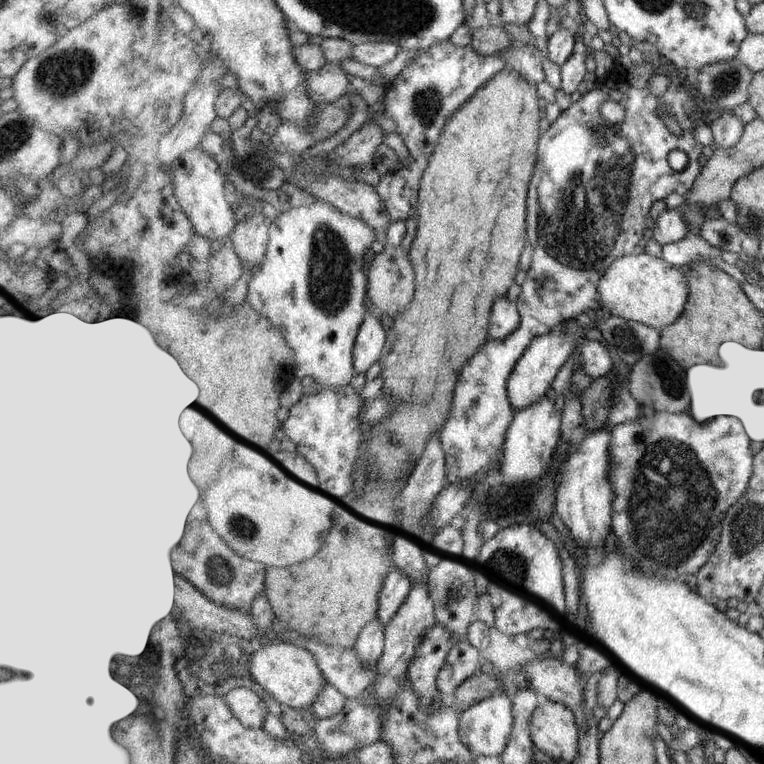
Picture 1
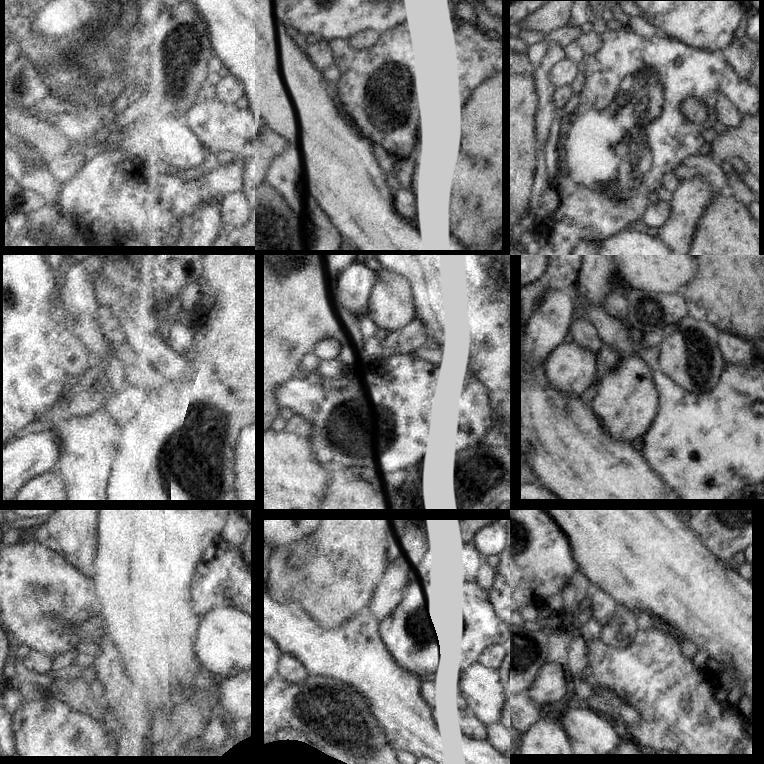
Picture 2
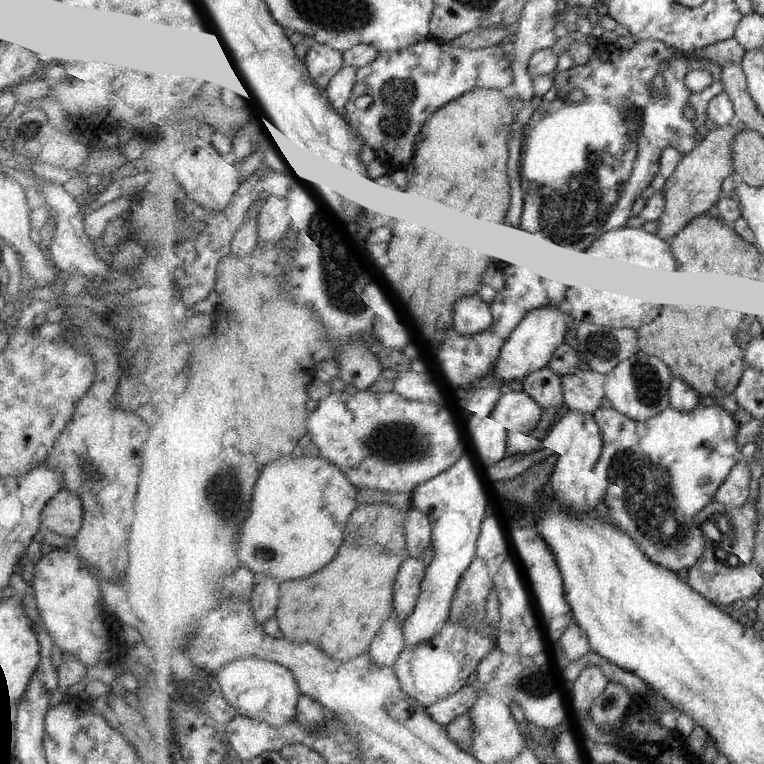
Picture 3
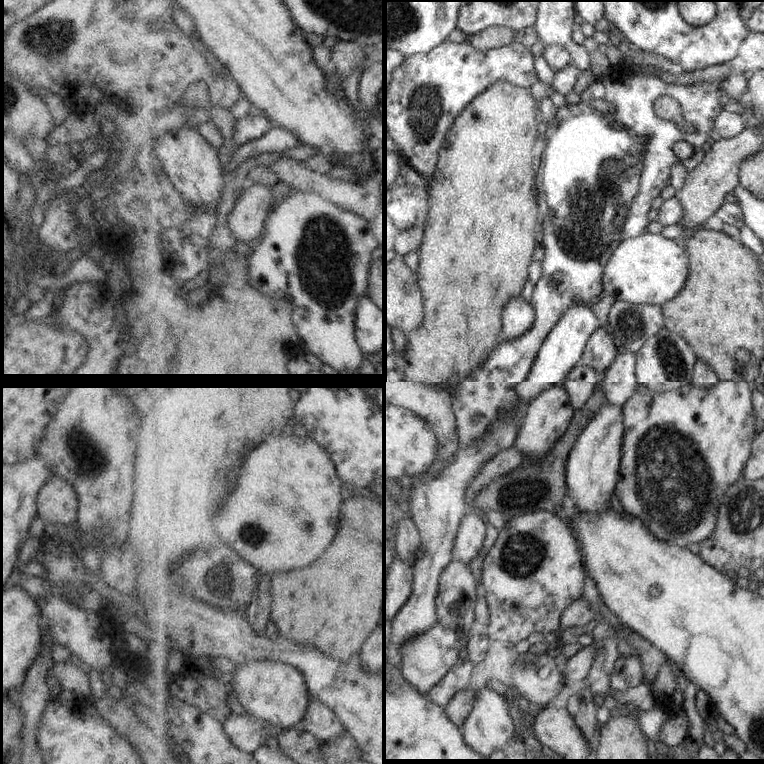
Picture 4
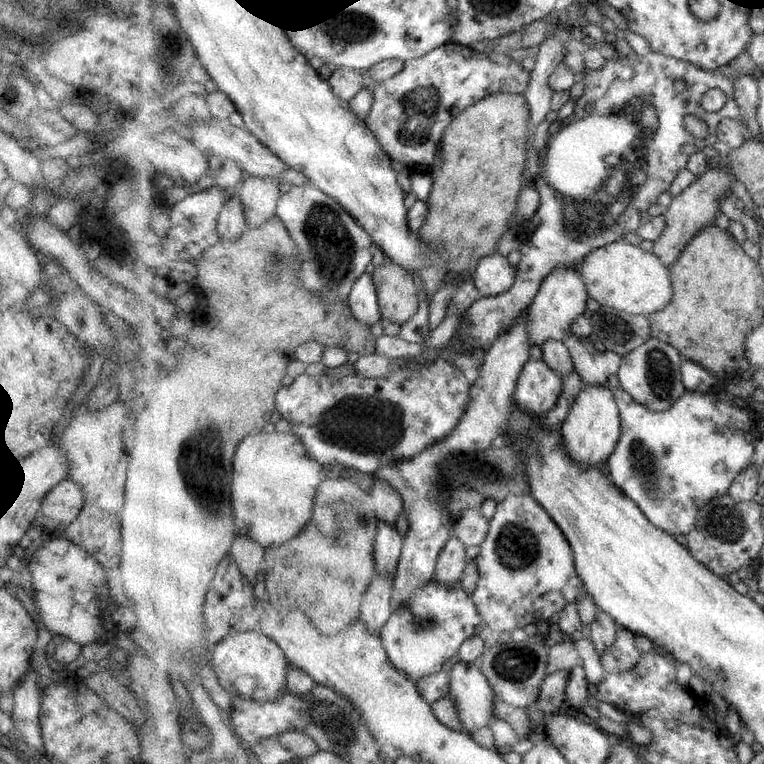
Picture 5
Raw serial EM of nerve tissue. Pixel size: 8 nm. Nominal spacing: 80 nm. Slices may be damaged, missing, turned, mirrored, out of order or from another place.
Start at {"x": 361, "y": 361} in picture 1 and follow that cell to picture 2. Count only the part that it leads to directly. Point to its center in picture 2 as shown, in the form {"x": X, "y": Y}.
{"x": 355, "y": 283}

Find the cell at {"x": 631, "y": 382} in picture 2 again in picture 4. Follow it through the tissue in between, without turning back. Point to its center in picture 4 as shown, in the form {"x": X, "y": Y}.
{"x": 594, "y": 469}

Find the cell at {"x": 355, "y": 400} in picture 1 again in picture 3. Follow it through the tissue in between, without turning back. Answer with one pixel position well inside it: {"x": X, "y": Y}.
{"x": 402, "y": 444}

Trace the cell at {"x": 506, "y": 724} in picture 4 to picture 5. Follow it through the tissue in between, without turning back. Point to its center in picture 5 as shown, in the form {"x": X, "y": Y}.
{"x": 475, "y": 698}

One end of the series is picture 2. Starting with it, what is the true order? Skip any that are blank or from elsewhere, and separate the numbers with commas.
2, 5, 3, 4, 1

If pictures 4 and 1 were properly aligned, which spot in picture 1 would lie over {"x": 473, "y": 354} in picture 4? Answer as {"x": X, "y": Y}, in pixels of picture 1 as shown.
{"x": 457, "y": 340}

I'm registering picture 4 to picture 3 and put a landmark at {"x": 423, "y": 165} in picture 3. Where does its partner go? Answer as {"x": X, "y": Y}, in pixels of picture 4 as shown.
{"x": 453, "y": 174}

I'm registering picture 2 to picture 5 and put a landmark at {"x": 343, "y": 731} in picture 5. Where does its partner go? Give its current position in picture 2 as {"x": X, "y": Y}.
{"x": 342, "y": 730}

